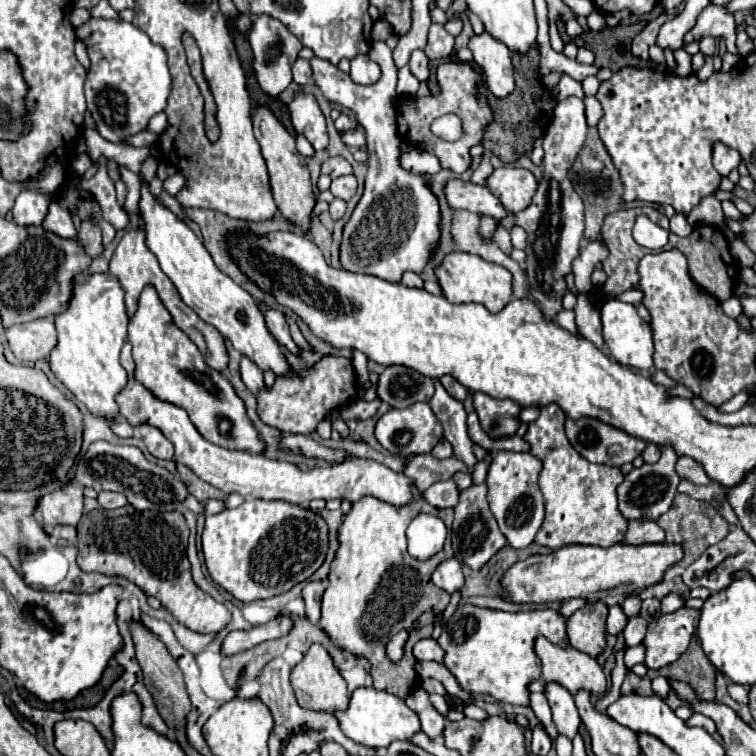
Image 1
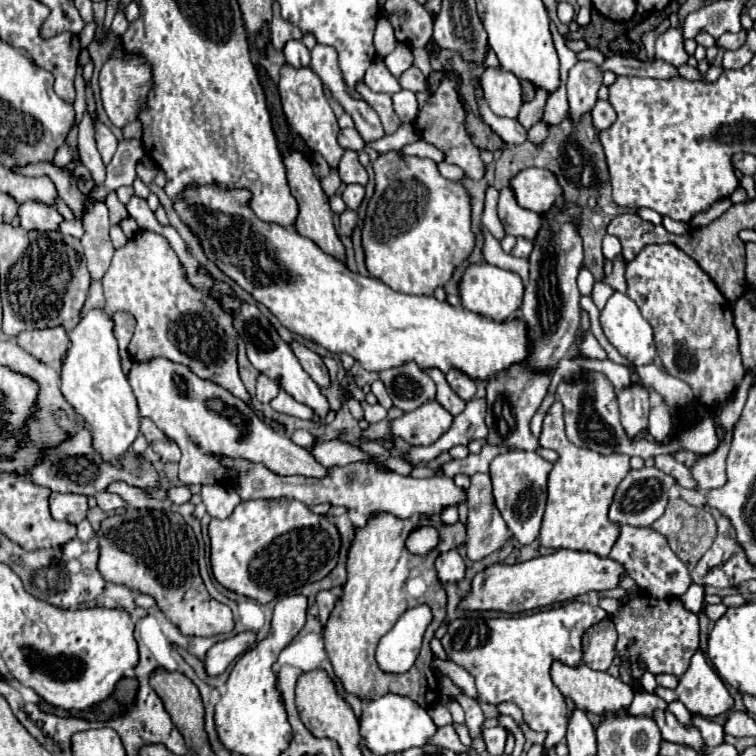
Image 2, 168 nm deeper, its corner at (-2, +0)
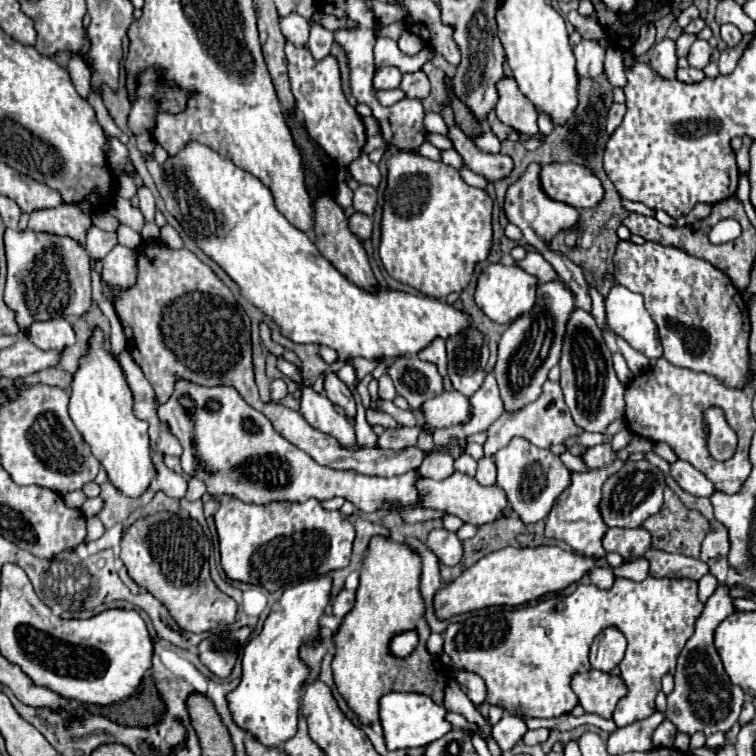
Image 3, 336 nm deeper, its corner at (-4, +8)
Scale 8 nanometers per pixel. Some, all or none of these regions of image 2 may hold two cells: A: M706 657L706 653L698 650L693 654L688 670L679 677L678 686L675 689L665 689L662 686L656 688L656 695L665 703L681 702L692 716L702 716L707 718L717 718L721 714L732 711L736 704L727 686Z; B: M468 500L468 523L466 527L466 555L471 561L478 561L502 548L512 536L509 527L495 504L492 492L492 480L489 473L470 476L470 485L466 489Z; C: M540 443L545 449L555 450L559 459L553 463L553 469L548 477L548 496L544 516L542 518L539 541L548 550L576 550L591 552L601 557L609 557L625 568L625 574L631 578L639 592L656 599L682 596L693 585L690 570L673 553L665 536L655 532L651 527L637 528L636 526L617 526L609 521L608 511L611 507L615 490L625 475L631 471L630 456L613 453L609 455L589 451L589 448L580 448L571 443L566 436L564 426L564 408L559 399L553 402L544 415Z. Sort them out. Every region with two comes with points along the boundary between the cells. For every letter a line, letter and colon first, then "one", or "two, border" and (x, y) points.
A: one
B: one
C: two, border (620, 527), (618, 535), (608, 552), (608, 556)

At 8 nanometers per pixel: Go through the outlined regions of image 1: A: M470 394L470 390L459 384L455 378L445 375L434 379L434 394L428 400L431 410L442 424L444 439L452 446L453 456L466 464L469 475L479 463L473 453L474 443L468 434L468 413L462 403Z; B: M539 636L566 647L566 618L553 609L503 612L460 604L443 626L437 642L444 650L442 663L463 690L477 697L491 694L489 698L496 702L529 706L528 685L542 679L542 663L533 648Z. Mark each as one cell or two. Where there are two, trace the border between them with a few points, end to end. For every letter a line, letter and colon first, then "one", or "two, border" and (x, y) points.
A: two, border (438, 379), (440, 384), (452, 396), (461, 401)
B: one

